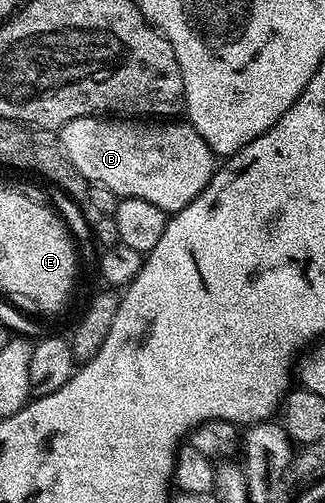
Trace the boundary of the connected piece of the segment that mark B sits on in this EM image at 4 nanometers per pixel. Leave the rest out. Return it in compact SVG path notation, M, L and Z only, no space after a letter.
M94 115L71 119L59 131L61 150L71 159L71 163L91 183L103 183L103 187L111 187L118 199L134 197L147 199L147 203L155 203L166 215L178 213L191 199L207 187L213 178L215 155L211 151L208 140L201 130L185 119L114 119L109 115Z

